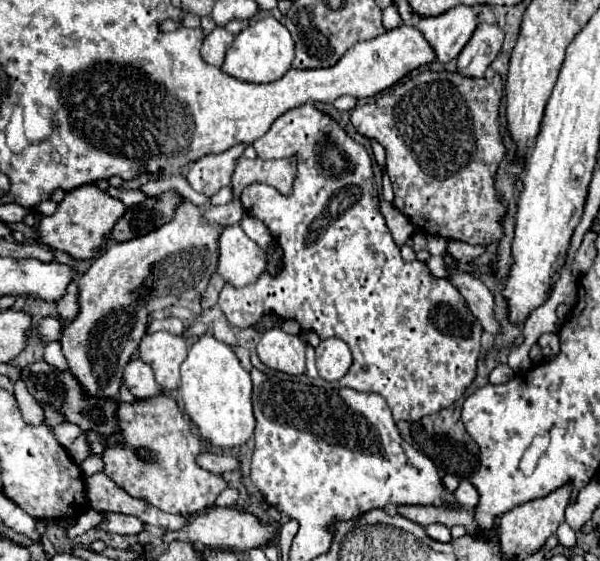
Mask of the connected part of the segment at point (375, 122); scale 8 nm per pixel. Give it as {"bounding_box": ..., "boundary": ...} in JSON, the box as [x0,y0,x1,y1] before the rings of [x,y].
{"bounding_box":[351,71,505,247],"boundary":[[[423,71],[403,79],[377,101],[353,109],[351,123],[355,129],[369,139],[377,139],[385,147],[387,173],[395,193],[393,205],[417,225],[417,231],[485,247],[503,237],[499,221],[505,213],[505,205],[493,187],[493,175],[505,155],[499,135],[501,97],[503,81],[497,73],[489,79],[471,79],[449,71]]]}

